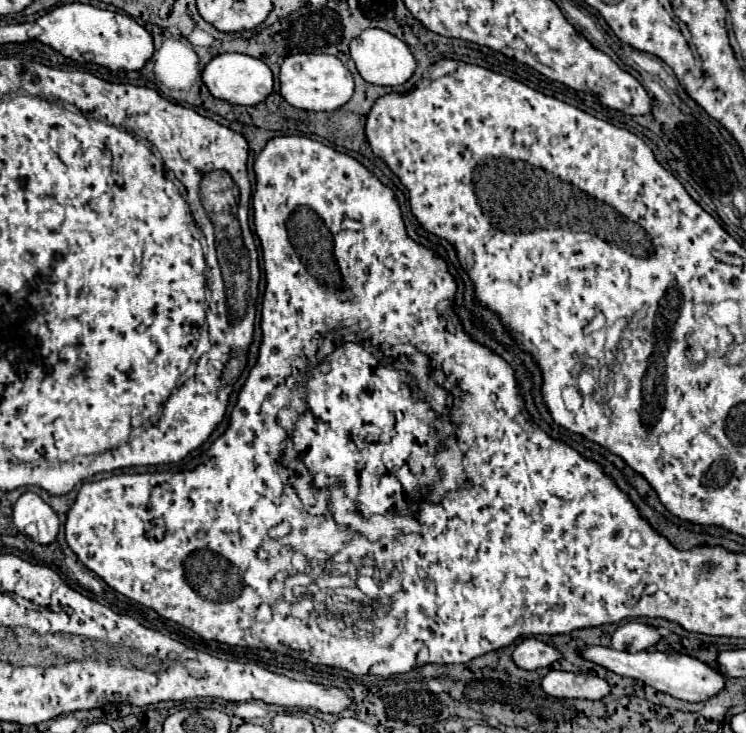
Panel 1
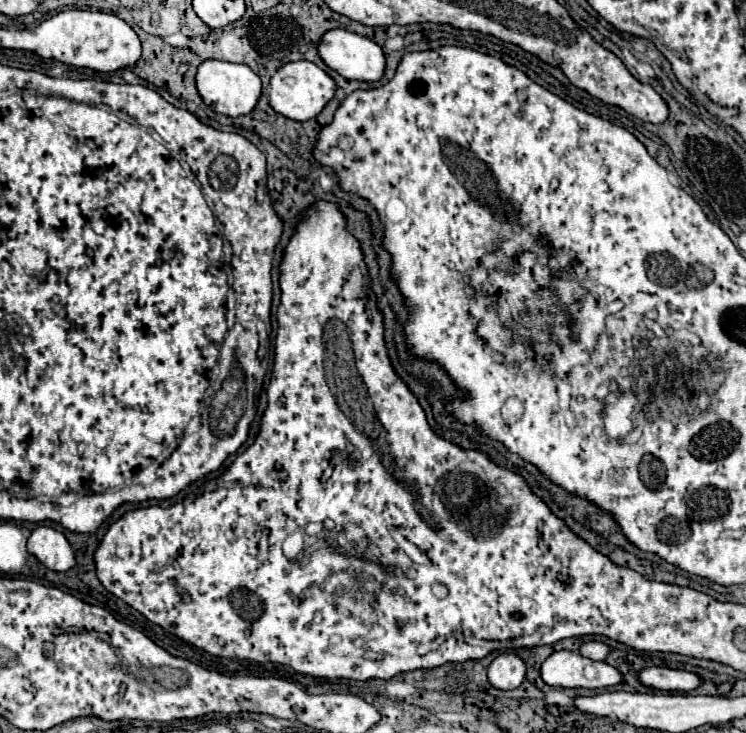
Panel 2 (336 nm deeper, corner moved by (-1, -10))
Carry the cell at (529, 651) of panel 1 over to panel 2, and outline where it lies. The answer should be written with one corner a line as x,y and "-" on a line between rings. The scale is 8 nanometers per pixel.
500,654
488,666
488,682
498,690
514,690
526,678
526,664
514,654

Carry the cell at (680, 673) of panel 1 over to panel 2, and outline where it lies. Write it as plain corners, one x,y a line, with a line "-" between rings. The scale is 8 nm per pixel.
560,650
550,654
540,666
540,678
554,688
608,688
622,682
622,674
606,664
582,658
578,652

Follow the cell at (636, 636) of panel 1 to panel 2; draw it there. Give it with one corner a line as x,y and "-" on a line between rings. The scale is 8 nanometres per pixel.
584,642
578,650
584,658
590,658
590,660
604,660
610,652
610,648
602,642

